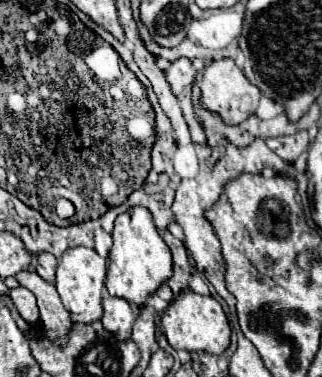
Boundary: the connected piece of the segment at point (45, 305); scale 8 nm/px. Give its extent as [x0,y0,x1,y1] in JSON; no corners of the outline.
[16,271,72,343]

